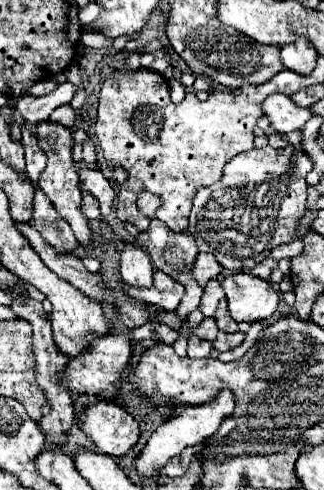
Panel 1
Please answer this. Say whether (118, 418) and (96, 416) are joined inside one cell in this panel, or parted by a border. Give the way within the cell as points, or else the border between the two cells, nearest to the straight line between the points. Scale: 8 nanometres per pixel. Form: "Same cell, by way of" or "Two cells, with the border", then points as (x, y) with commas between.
Same cell, by way of (97, 417)

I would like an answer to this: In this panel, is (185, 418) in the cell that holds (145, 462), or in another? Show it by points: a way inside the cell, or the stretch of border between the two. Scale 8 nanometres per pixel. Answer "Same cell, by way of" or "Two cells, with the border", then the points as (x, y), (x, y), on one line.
Same cell, by way of (169, 443)

